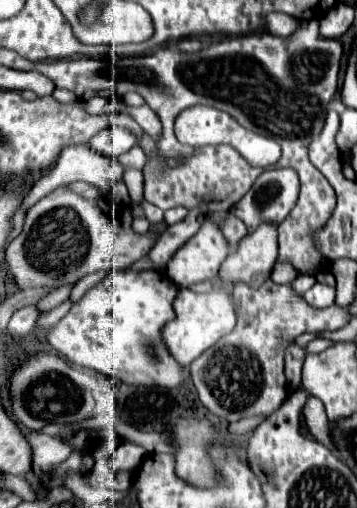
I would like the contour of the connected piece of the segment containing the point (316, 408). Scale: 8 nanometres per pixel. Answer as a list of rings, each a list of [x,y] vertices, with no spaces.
[[[310,396],[302,414],[304,414],[306,424],[308,424],[310,432],[314,434],[314,438],[330,448],[330,432],[326,432],[328,418],[326,418],[322,401],[314,396]]]

